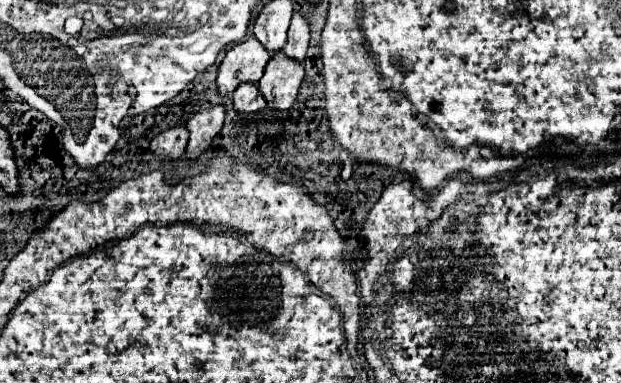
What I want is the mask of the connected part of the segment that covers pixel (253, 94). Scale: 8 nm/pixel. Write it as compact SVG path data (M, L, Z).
M241 83L233 91L233 105L245 119L253 119L257 111L265 109L265 99L257 83Z

